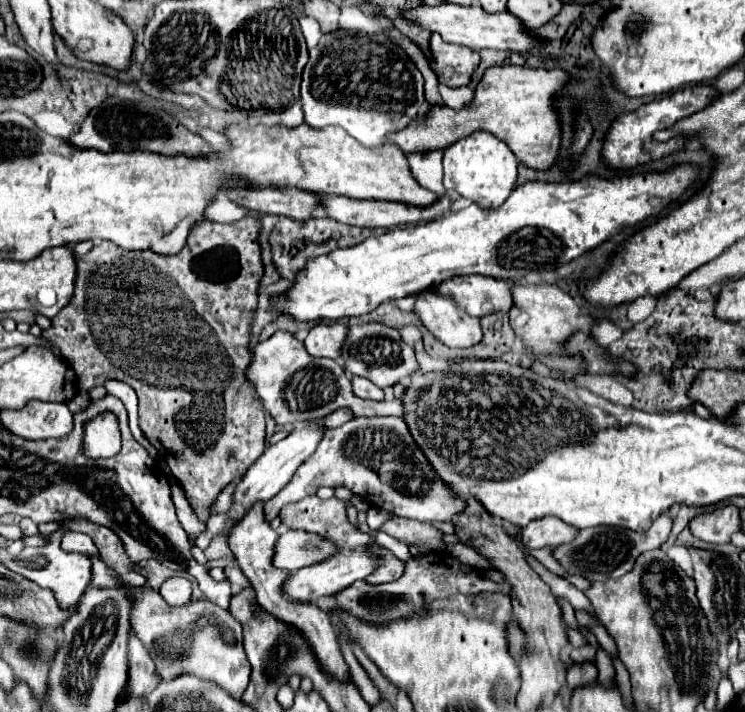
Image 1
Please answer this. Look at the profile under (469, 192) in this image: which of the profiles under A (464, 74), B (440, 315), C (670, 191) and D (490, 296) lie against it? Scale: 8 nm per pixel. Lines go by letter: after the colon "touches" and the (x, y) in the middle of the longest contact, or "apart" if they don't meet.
A: apart
B: apart
C: touches (495, 207)
D: apart

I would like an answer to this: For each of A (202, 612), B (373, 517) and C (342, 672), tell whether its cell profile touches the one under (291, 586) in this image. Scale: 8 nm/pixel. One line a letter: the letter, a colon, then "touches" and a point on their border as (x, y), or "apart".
A: apart
B: apart
C: touches (289, 597)

